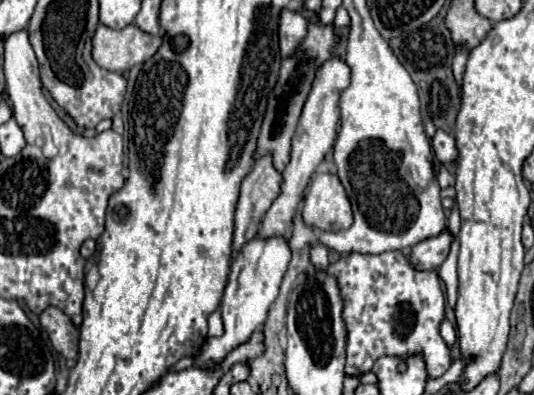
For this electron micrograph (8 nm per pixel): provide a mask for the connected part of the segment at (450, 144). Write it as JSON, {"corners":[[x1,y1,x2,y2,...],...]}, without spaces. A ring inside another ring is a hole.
{"corners":[[442,129,436,131,434,139,432,139,432,149,436,153,436,157,442,163,456,163,458,159,458,149,456,149,456,139,448,133,444,133]]}

